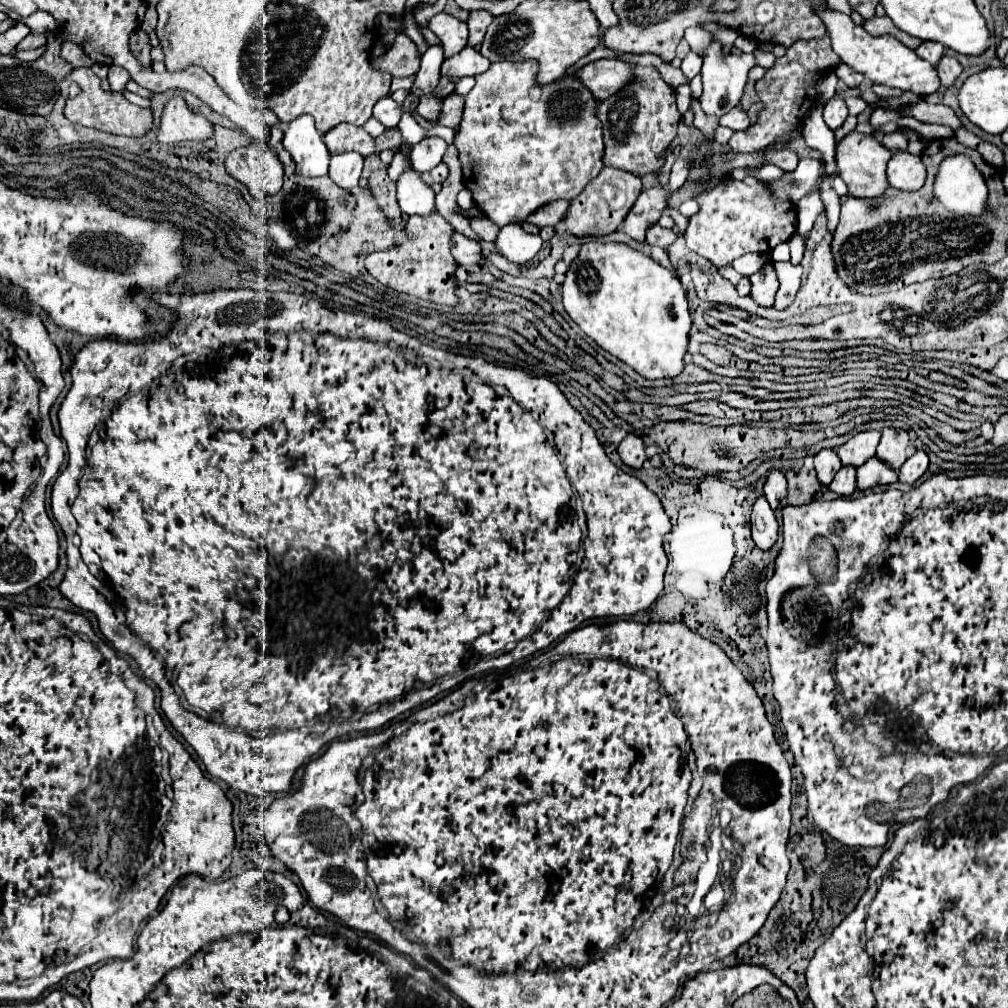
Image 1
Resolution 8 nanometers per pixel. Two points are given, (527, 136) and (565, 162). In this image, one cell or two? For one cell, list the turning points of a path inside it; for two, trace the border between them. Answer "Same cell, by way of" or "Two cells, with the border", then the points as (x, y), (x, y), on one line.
Same cell, by way of (546, 152)

